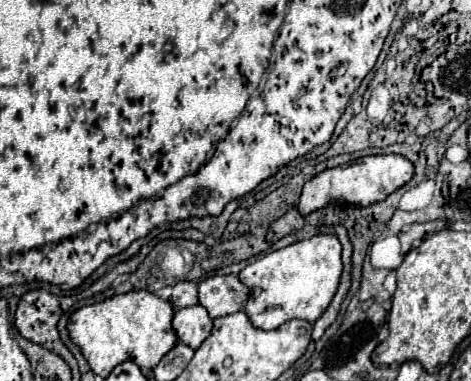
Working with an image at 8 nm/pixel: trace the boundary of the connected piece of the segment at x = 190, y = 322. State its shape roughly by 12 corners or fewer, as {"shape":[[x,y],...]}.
{"shape":[[203,305],[175,313],[173,329],[191,349],[209,337],[213,319]]}

